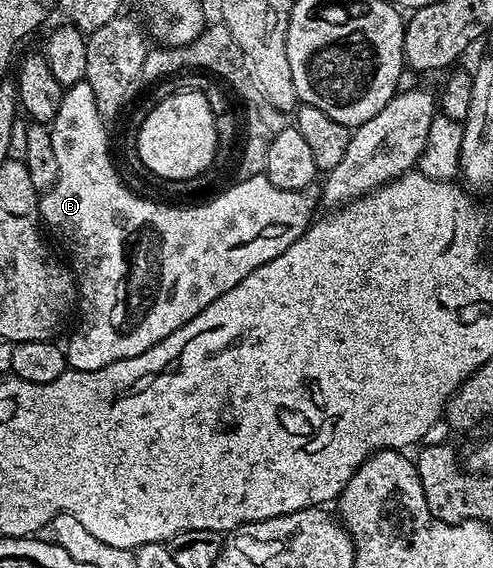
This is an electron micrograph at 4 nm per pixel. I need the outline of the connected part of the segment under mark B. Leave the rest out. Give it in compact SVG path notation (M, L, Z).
M86 82L74 84L64 91L61 98L61 110L57 110L57 118L51 121L49 127L53 138L53 151L57 154L57 182L40 195L39 214L42 223L48 224L52 234L59 239L62 251L65 254L73 254L73 258L69 261L69 268L77 285L80 324L79 329L72 334L71 341L65 344L65 351L68 365L76 372L101 370L118 360L128 360L134 356L145 354L145 350L157 346L157 342L169 338L169 334L173 334L178 328L185 327L193 318L197 318L197 314L201 314L201 310L205 310L205 306L209 306L209 302L217 302L217 298L221 298L221 294L233 290L233 286L237 286L237 282L241 282L241 278L253 274L253 270L257 270L257 266L265 266L265 262L277 258L277 254L281 254L286 248L293 246L293 242L297 242L297 238L301 238L303 233L311 227L313 217L316 215L314 212L315 204L317 208L317 200L316 197L314 200L310 196L312 194L310 191L281 190L277 186L273 186L273 182L269 182L266 175L239 178L232 188L225 189L220 196L213 197L208 204L195 204L192 208L170 208L167 204L154 204L153 201L146 200L145 197L138 196L135 192L130 192L123 185L123 180L119 177L114 162L111 161L111 140L107 137L109 124L108 121L101 118L101 114L97 110L97 98L93 98L93 86L89 86Z

